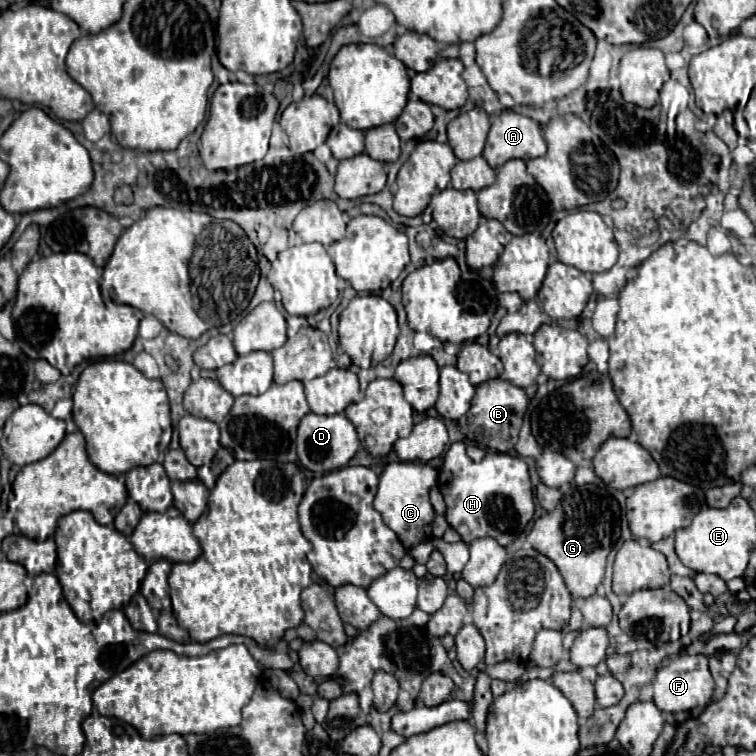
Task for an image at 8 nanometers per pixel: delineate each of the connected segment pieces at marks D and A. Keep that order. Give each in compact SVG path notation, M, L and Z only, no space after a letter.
M309 412L307 416L303 416L299 424L299 432L297 432L299 464L315 474L323 474L323 472L347 466L347 462L355 456L359 446L361 446L361 440L357 436L357 430L345 414L319 416L319 414Z
M503 110L491 122L483 158L497 168L511 158L537 158L547 152L539 122L513 110Z

